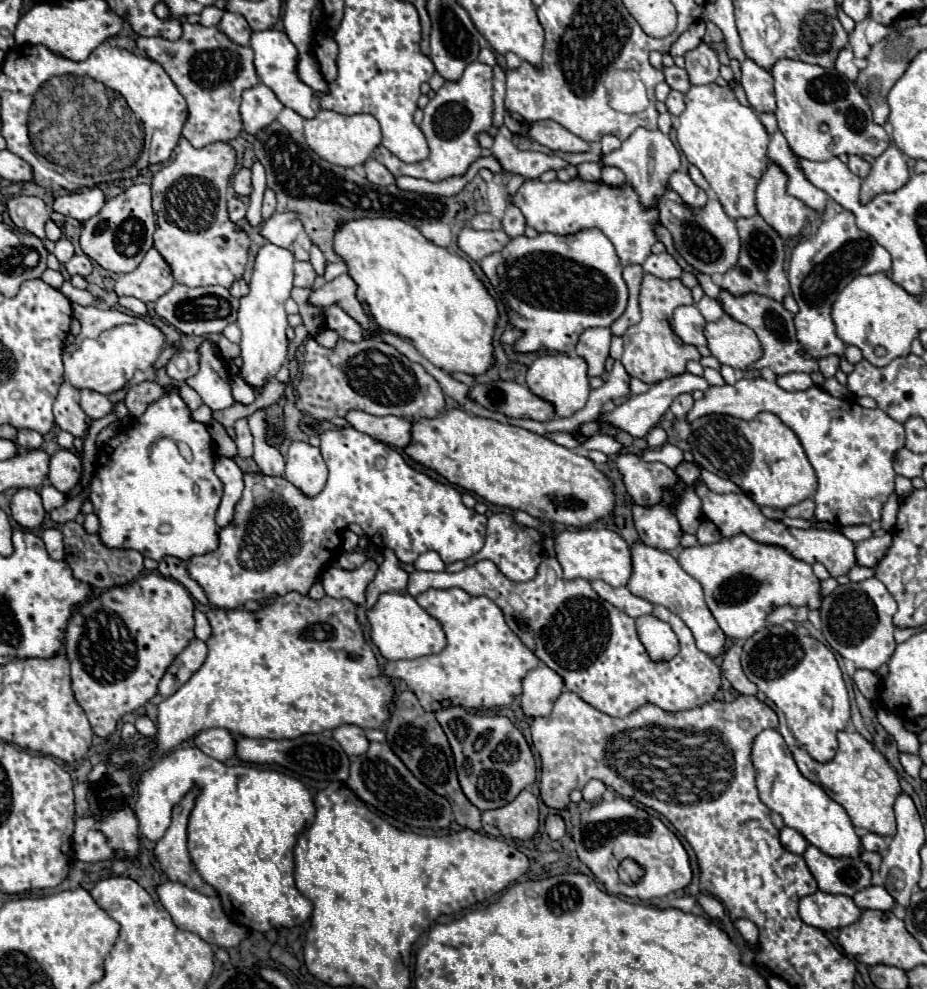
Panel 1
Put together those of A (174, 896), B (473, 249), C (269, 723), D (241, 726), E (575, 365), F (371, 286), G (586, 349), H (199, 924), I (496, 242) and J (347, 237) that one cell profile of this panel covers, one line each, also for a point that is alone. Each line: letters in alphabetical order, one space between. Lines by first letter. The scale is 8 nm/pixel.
A H
B I
C D
E
F J
G

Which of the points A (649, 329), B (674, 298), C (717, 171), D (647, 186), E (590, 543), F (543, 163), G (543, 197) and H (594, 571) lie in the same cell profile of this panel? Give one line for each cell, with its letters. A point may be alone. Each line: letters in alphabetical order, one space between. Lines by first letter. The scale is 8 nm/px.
A B
C
D
E H
F
G

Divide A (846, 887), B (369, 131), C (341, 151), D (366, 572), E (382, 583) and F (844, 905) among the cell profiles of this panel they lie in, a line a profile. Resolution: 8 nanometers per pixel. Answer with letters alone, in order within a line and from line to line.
A
B C
D
E
F

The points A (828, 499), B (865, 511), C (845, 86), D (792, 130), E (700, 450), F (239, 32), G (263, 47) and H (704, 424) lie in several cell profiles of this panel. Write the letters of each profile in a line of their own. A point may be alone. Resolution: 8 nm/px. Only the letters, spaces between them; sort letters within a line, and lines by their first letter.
A B
C D
E H
F
G

